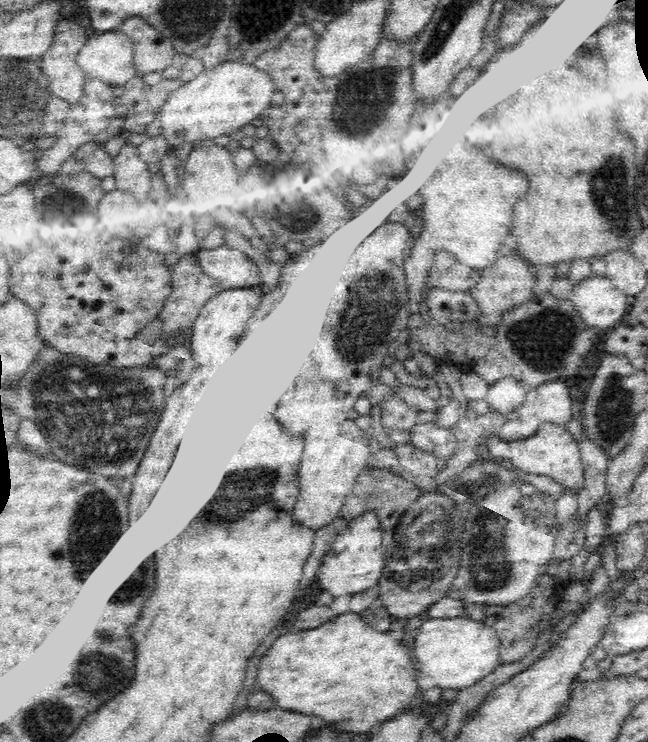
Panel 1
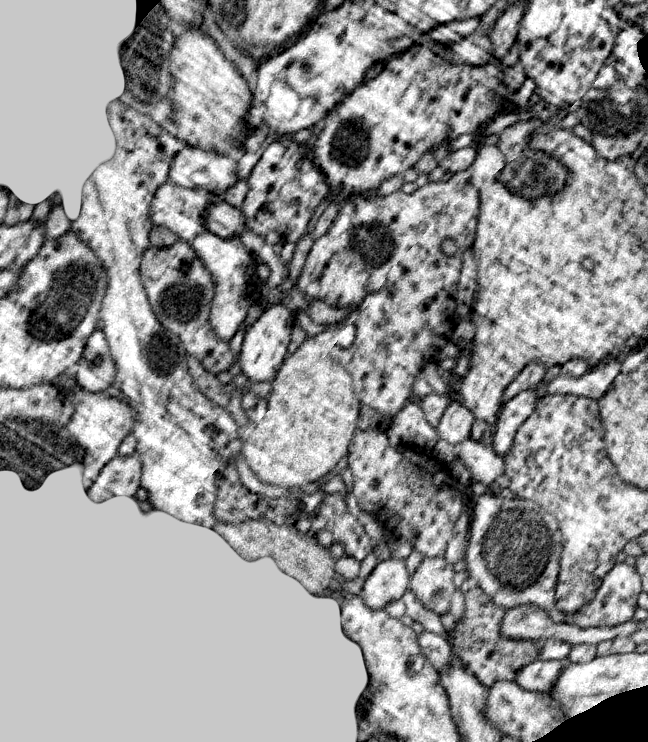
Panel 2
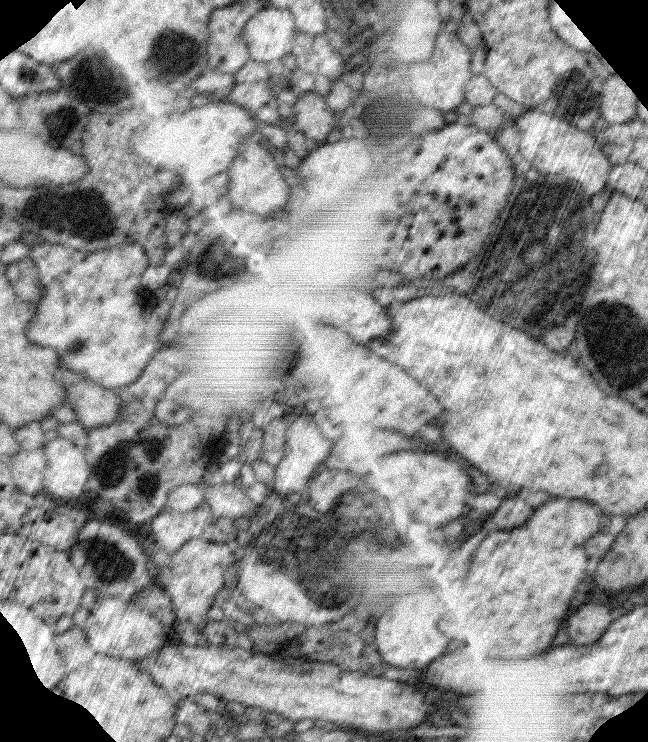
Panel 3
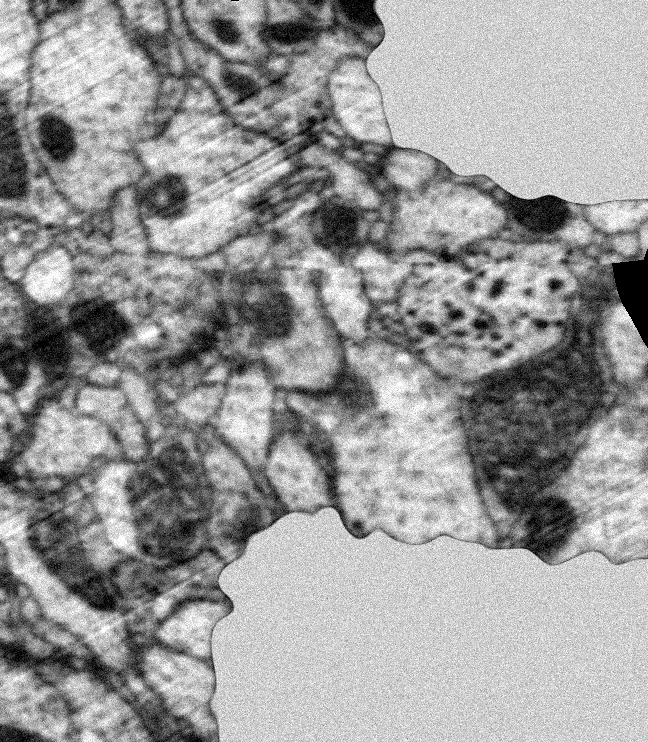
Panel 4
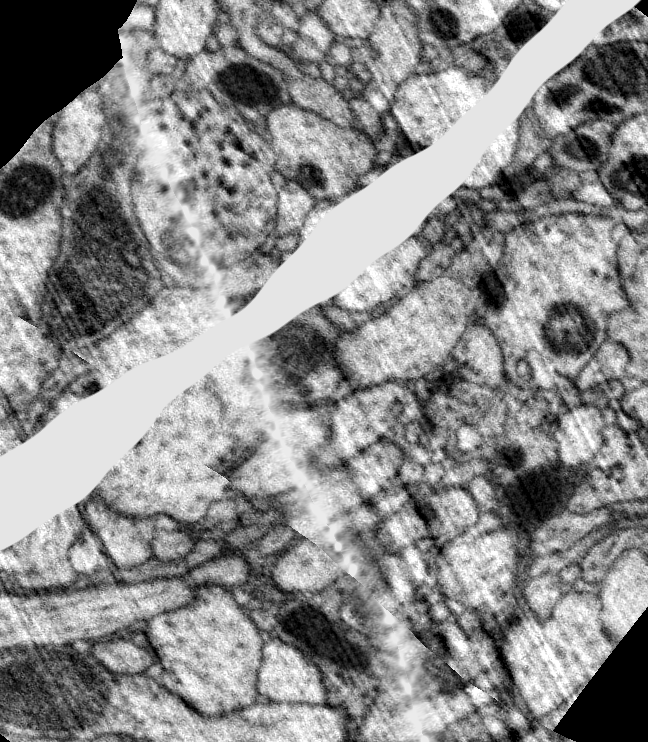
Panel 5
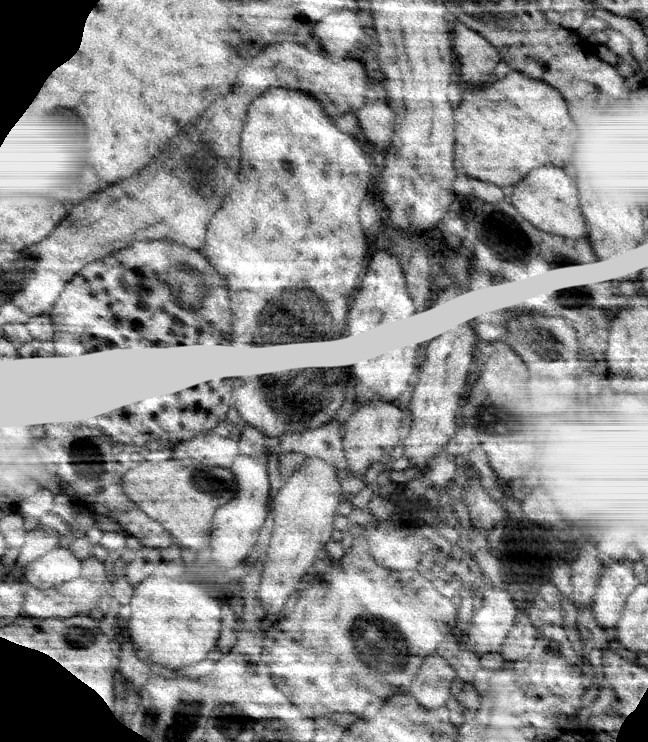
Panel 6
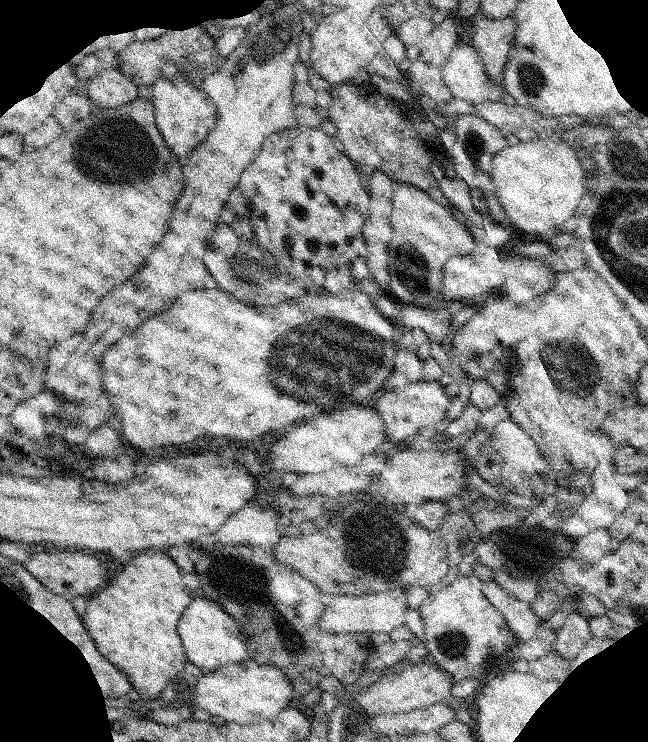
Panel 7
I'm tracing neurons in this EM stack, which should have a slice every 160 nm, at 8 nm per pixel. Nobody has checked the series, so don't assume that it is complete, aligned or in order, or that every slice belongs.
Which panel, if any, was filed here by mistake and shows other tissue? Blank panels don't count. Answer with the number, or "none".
2

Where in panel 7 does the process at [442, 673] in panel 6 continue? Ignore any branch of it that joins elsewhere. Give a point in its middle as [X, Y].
[637, 426]

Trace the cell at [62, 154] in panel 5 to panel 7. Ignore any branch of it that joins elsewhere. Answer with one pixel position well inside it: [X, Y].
[184, 114]

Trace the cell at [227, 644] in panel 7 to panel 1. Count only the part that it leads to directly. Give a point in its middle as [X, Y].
[456, 652]

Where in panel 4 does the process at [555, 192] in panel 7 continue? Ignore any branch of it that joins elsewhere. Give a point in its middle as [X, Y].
[374, 103]

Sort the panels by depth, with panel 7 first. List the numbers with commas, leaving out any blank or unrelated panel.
7, 6, 5, 4, 3, 1

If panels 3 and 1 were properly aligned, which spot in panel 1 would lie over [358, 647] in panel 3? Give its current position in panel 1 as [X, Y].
[518, 627]

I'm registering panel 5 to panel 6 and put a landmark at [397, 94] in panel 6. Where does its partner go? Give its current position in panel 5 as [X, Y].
[147, 573]

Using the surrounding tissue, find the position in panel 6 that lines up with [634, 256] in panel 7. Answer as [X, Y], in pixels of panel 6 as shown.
[263, 720]

